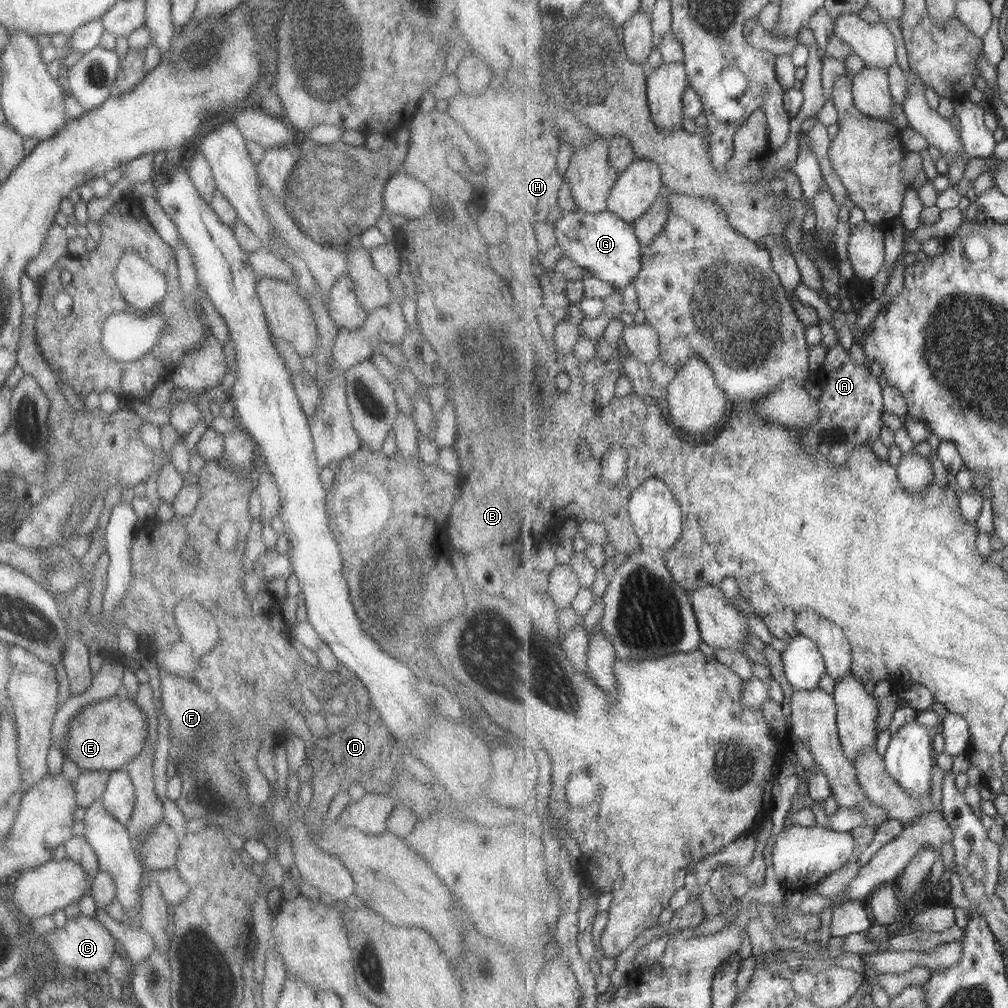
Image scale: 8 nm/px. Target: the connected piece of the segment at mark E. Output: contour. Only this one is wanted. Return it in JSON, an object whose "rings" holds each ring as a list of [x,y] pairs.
{"rings":[[[122,694],[113,695],[75,712],[67,725],[68,758],[83,771],[111,773],[124,769],[144,749],[147,734],[145,714]]]}

